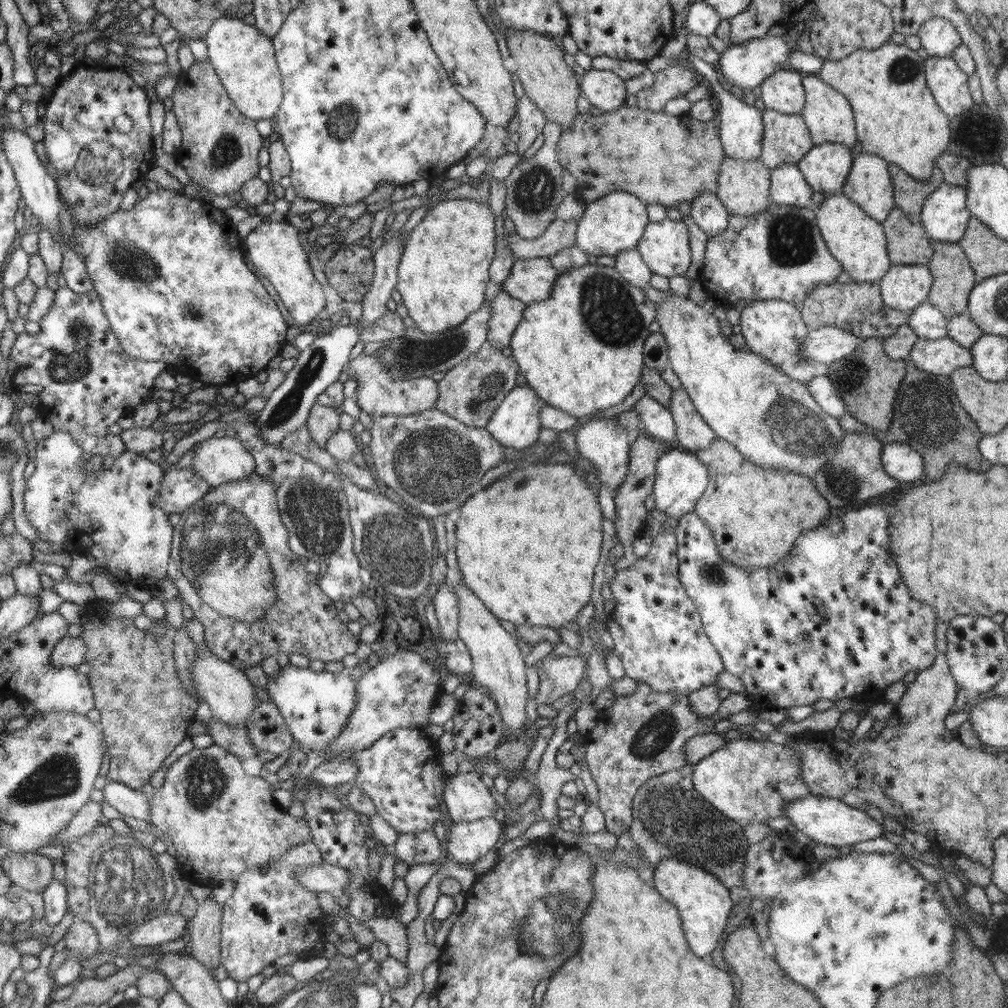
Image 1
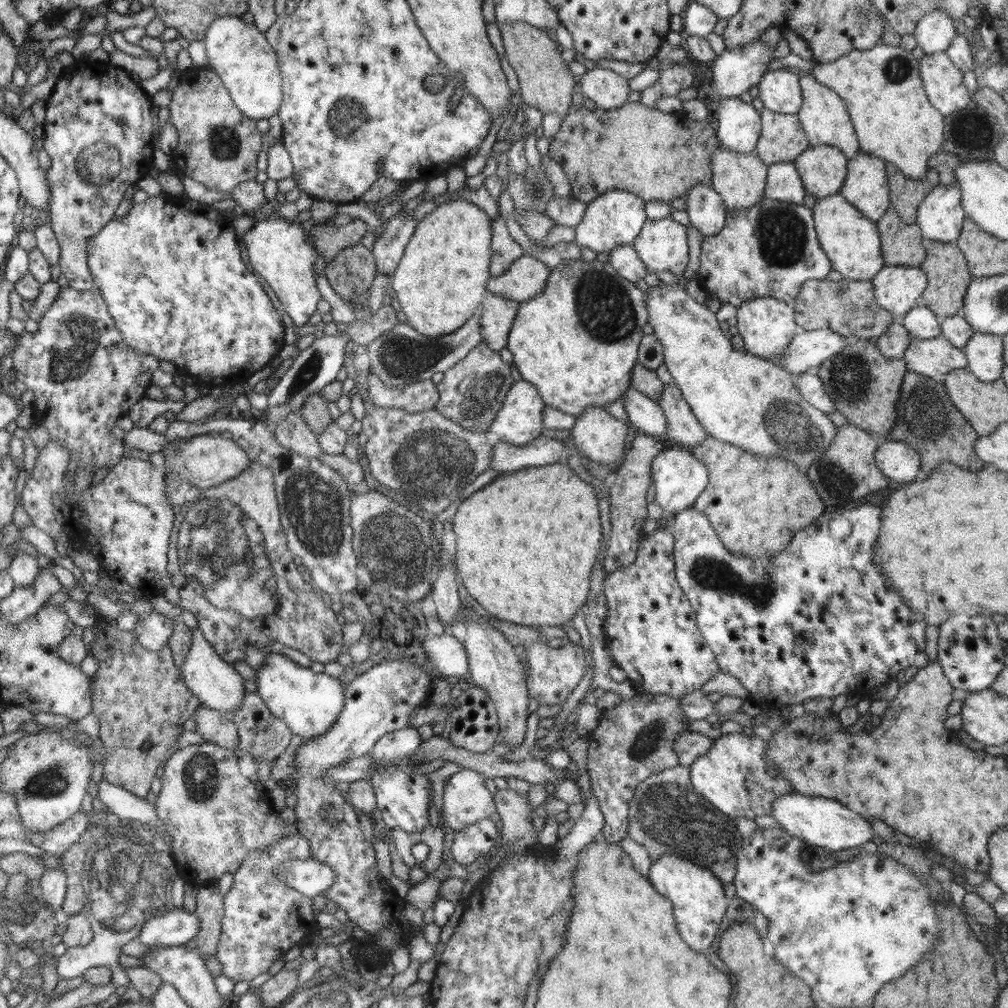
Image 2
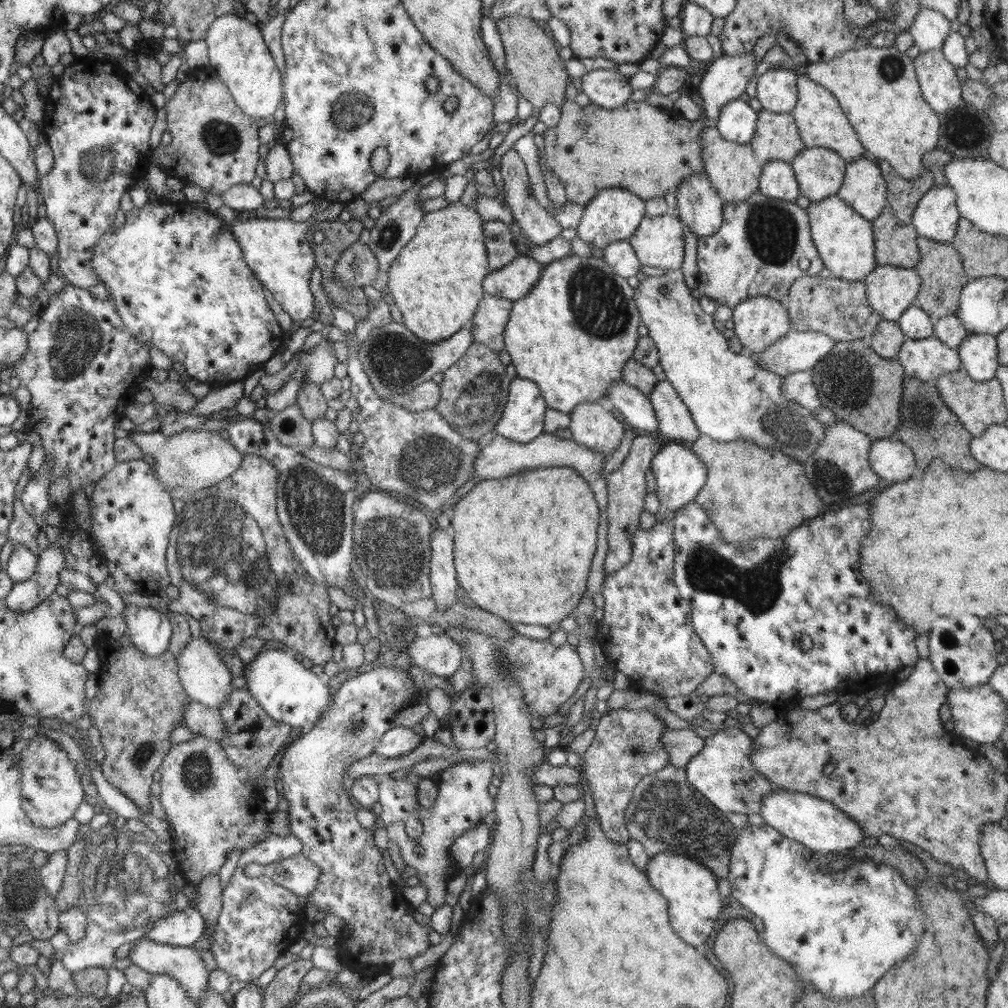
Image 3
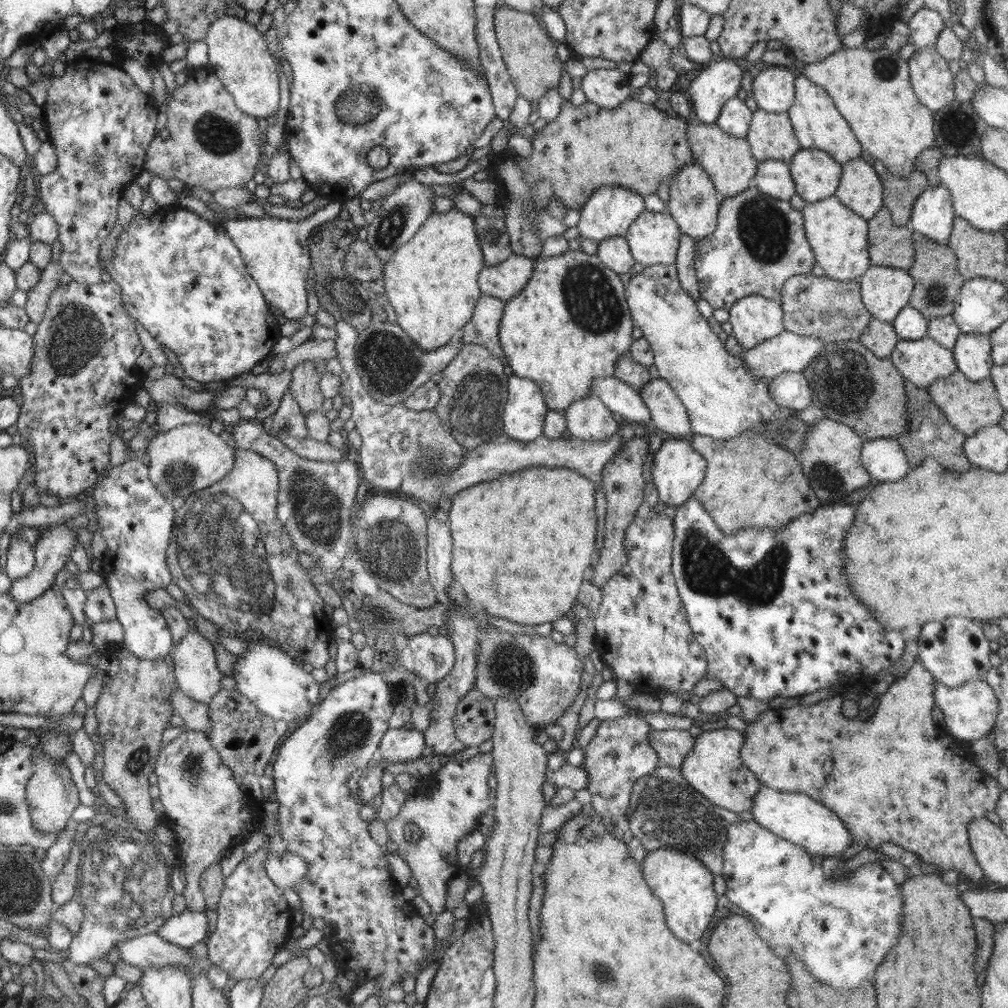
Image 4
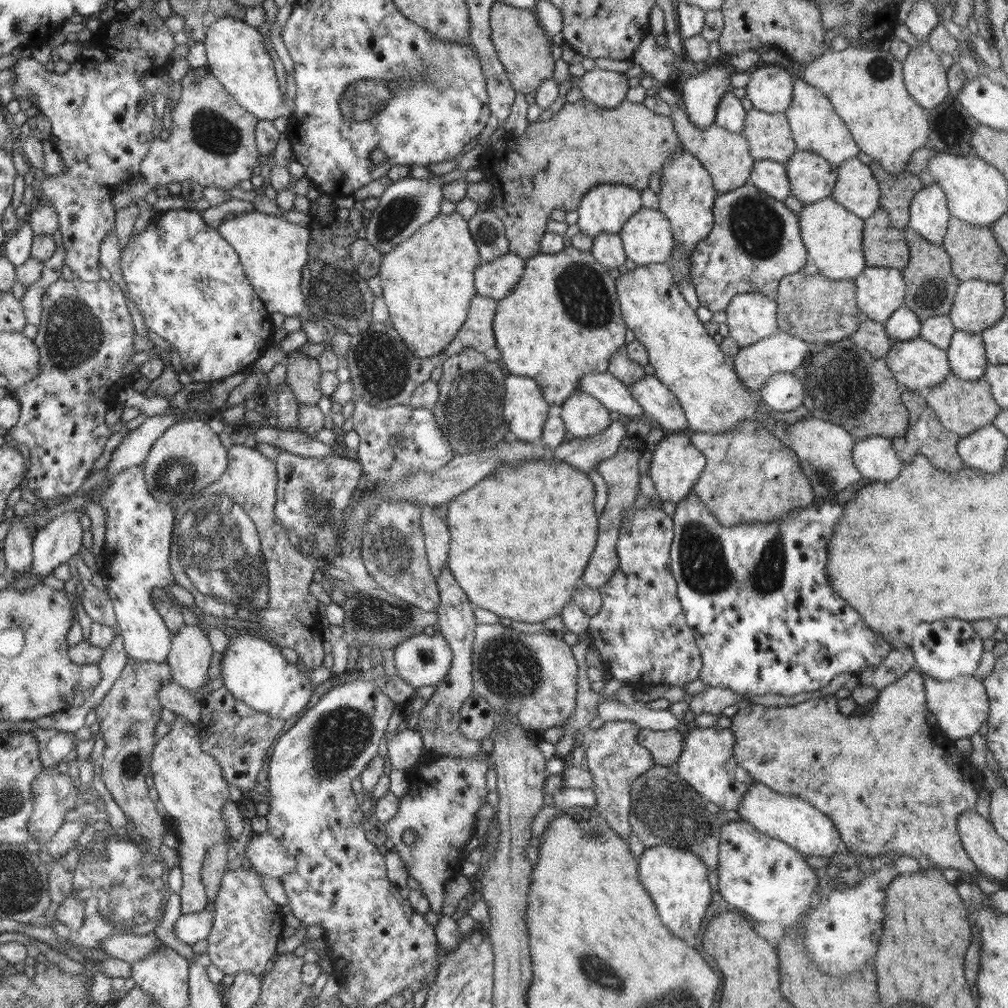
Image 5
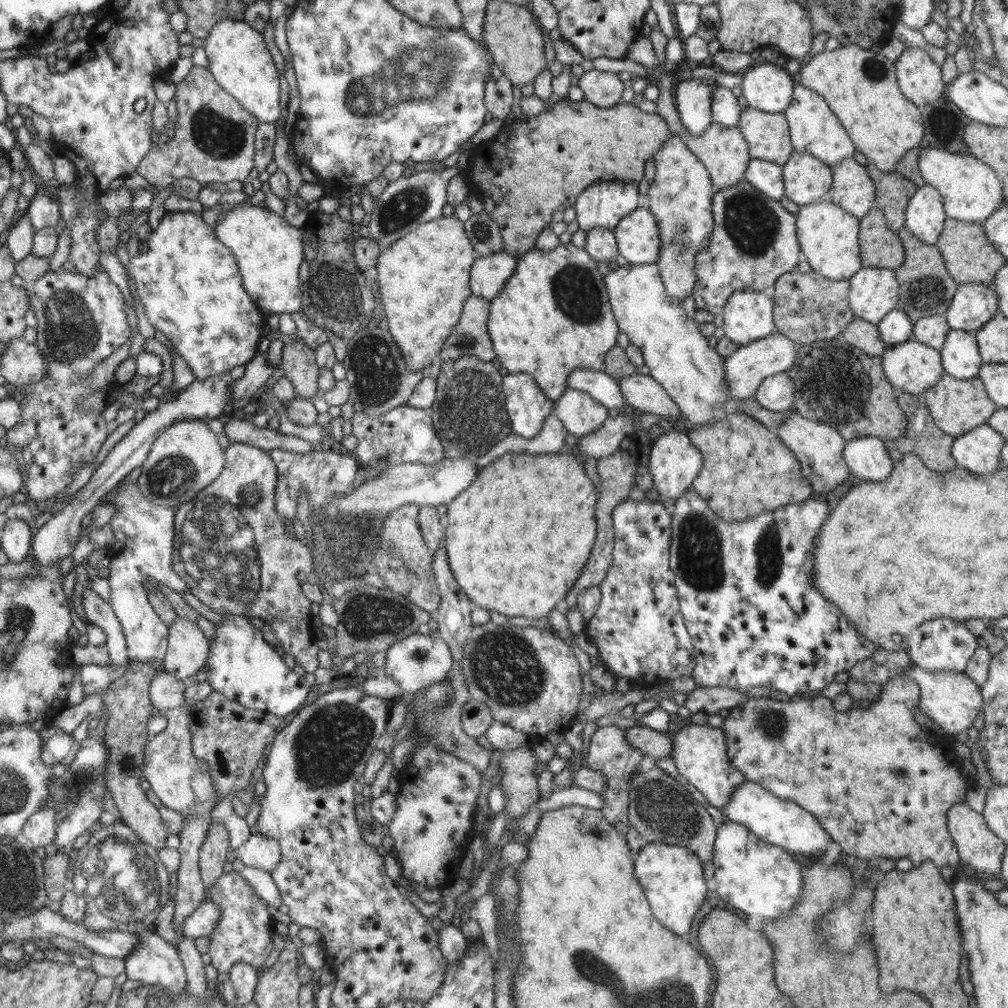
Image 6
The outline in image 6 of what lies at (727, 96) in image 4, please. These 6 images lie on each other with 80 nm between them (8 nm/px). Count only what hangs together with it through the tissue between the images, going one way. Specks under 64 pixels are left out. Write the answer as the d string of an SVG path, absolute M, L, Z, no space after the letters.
M683 78L676 88L676 109L684 128L700 136L712 124L712 96L718 85L714 80Z

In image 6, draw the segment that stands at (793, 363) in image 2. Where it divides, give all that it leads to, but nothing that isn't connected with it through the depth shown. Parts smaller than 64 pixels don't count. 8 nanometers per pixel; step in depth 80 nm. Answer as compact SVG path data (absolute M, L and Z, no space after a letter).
M778 332L767 337L752 341L747 345L740 345L731 356L725 358L725 382L728 382L729 395L733 400L744 399L754 396L761 380L767 376L785 372L796 360L800 344L790 340L788 337Z

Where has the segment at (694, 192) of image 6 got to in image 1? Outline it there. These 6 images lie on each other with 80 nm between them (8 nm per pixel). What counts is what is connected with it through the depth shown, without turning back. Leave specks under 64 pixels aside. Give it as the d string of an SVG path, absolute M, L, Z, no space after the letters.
M699 192L691 201L690 217L708 237L718 236L724 232L729 223L729 214L714 193Z

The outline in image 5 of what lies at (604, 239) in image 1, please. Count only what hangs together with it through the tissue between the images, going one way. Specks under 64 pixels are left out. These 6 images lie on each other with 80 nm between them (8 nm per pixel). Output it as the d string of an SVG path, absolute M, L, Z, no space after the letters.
M618 183L592 187L581 201L577 225L592 238L600 233L619 234L623 224L643 208L641 191Z

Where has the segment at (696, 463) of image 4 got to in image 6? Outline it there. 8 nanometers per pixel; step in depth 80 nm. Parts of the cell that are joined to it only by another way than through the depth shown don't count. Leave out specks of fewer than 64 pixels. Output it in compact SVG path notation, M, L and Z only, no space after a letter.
M668 428L664 434L656 437L651 445L649 471L653 478L653 487L662 499L680 498L692 488L693 480L703 465L702 453L691 443L689 436Z

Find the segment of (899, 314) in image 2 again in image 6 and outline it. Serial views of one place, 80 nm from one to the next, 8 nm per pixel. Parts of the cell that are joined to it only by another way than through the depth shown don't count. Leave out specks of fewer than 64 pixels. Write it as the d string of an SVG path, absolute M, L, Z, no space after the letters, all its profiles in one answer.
M862 267L848 281L850 283L848 302L856 318L877 325L886 314L897 308L900 287L894 270L890 268Z

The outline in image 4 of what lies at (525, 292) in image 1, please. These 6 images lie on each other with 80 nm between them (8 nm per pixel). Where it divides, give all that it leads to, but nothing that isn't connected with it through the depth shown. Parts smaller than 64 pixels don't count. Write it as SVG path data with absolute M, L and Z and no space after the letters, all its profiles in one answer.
M512 253L501 263L482 268L477 283L483 295L507 301L523 290L533 270L534 259Z

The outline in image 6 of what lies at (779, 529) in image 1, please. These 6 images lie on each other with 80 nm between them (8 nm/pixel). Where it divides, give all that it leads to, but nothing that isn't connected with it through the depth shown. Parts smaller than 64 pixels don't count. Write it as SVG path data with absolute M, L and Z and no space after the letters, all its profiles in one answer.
M728 411L726 415L714 419L710 424L692 426L692 429L690 426L687 435L703 456L703 465L691 484L692 489L725 521L744 520L764 511L803 503L811 496L816 496L808 480L802 476L801 466L795 454L762 423L745 413Z

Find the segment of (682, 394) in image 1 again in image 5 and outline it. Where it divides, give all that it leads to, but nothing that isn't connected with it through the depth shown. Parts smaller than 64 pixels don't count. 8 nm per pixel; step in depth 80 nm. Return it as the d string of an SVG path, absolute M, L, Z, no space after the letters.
M644 375L631 384L630 394L666 433L689 432L688 421L677 396L654 375Z

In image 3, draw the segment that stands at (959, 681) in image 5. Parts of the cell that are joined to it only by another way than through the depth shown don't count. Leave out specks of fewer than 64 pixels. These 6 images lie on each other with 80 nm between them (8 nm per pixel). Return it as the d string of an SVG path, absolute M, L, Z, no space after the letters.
M988 684L972 686L972 688L950 689L945 700L950 709L951 720L954 723L952 733L962 741L972 746L992 744L1001 738L1004 730L1007 704Z

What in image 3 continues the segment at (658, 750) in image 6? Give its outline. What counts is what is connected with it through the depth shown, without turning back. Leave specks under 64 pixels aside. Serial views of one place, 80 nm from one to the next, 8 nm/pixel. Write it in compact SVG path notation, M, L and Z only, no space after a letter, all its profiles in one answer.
M668 729L661 734L660 742L668 753L669 764L685 768L688 761L704 746L704 736L692 729Z

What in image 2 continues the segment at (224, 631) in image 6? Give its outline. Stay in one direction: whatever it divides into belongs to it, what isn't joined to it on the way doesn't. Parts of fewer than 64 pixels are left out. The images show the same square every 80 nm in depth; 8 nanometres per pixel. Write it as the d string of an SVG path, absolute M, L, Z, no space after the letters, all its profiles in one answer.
M270 653L255 672L257 694L276 717L281 718L294 734L307 741L324 734L337 719L344 706L346 685L339 678L316 673L308 667L294 663L285 655Z

